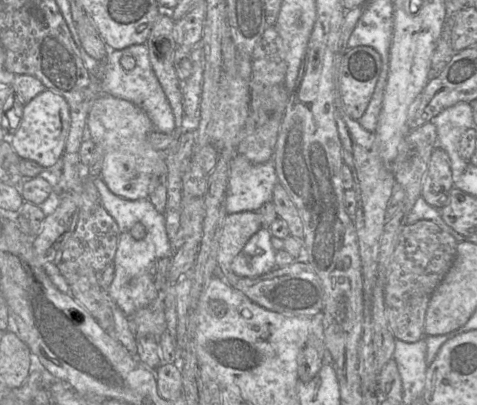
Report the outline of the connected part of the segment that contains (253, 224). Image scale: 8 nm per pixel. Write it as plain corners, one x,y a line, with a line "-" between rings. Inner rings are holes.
256,211
227,213
223,219
217,251
217,273
223,278
223,273
230,271
231,262
242,251
249,238
262,227
261,218

